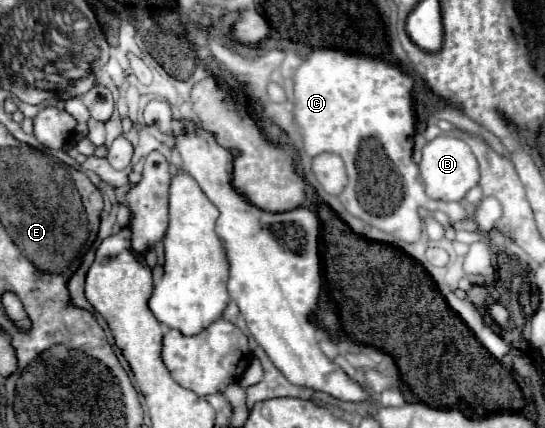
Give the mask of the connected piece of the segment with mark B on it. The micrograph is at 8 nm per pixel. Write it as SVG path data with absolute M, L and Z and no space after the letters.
M440 135L432 141L428 141L422 149L422 161L420 161L420 173L426 185L426 193L432 199L438 201L462 201L462 197L478 185L480 181L480 169L478 161L470 147L454 137L454 135Z

